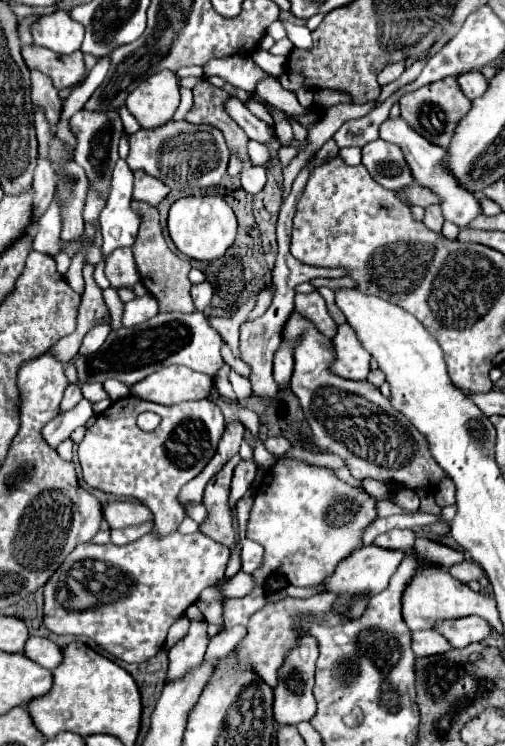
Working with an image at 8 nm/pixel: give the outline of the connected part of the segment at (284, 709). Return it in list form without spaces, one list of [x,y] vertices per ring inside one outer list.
[[[302,634],[300,644],[288,654],[286,662],[282,664],[282,668],[278,672],[280,682],[274,688],[274,720],[280,726],[296,726],[300,722],[310,722],[314,718],[316,700],[312,696],[312,686],[314,686],[316,658],[318,658],[316,640],[310,634]]]

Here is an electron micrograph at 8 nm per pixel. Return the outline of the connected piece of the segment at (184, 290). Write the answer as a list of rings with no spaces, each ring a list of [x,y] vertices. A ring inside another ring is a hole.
[[[132,198],[130,208],[140,216],[140,230],[138,230],[138,236],[136,236],[136,241],[131,248],[144,286],[148,288],[148,292],[154,294],[160,312],[184,312],[184,314],[192,314],[194,312],[194,304],[192,304],[192,298],[190,298],[190,286],[192,286],[192,282],[188,280],[188,272],[192,268],[190,262],[182,260],[180,256],[176,256],[168,248],[168,244],[164,240],[164,234],[162,234],[158,210],[154,206]]]

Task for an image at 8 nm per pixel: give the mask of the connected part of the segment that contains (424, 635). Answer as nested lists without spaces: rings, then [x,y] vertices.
[[[412,632],[412,648],[414,654],[424,658],[424,656],[434,656],[434,654],[444,654],[452,650],[450,642],[440,634],[440,632]]]

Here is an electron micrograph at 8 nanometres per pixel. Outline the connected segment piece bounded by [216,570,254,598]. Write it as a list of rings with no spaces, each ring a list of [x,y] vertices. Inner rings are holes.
[[[240,570],[232,580],[228,580],[228,582],[220,580],[216,586],[218,586],[218,588],[222,588],[222,590],[226,592],[226,597],[234,598],[243,597],[250,593],[250,590],[254,587],[254,582],[250,574]]]

